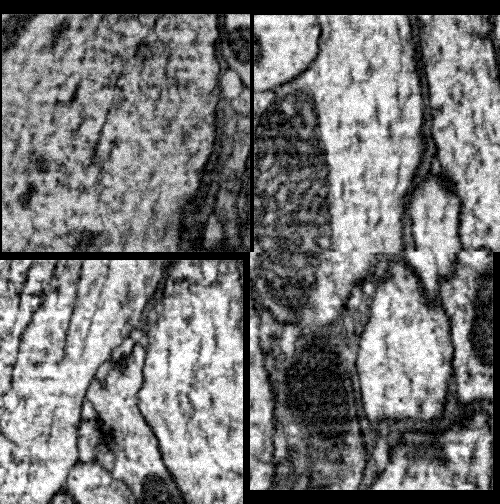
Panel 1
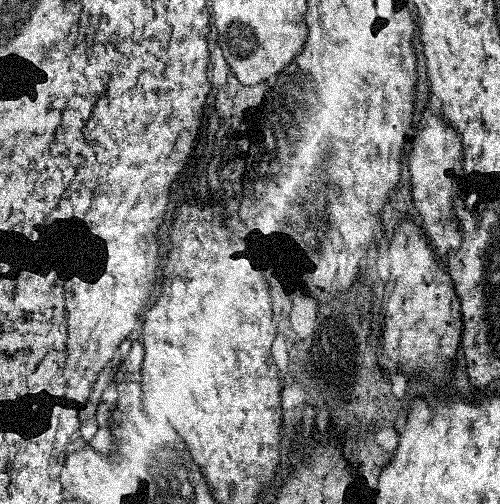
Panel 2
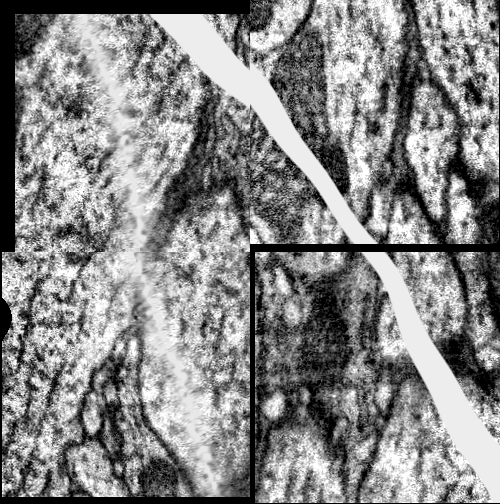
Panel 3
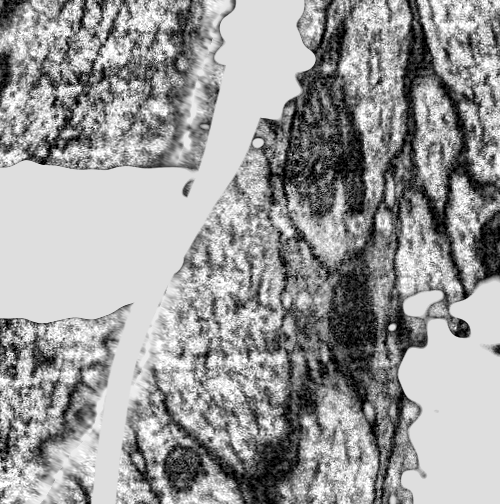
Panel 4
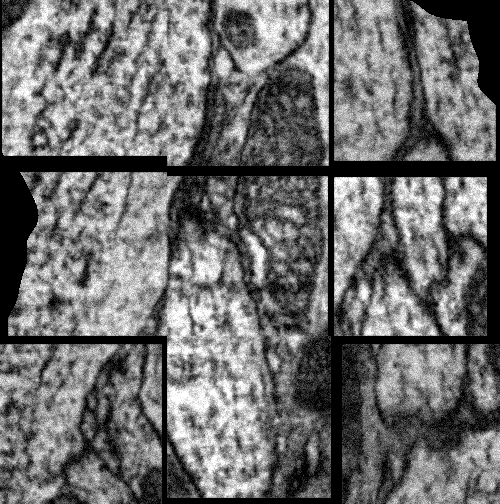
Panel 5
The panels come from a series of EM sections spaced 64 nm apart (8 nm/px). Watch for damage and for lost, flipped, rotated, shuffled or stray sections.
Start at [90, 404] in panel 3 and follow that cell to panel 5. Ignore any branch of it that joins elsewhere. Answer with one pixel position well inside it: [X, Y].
[90, 428]

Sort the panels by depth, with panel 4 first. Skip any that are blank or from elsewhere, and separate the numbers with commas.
4, 3, 2, 5, 1

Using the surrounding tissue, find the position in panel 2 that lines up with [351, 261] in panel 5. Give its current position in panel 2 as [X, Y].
[369, 244]

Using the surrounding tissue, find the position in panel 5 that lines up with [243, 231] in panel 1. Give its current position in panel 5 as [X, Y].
[236, 225]

